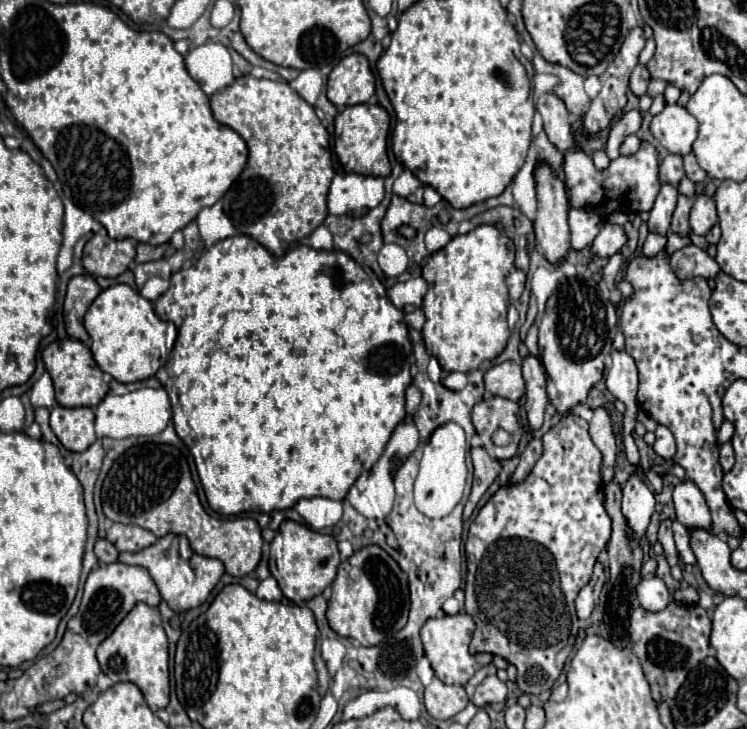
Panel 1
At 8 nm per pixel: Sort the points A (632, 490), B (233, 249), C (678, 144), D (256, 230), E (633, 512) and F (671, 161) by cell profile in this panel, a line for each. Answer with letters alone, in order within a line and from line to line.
A E
B
C
D
F

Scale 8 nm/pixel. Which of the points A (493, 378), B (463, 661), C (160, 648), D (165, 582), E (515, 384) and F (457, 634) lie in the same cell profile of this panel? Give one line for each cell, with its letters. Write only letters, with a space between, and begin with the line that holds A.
A E
B F
C
D

